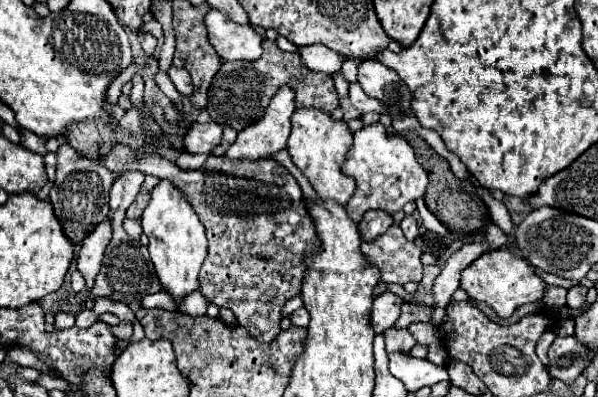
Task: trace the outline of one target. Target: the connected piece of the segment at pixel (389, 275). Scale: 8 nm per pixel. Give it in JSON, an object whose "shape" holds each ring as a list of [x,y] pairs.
{"shape":[[[391,227],[373,243],[363,241],[361,251],[379,267],[382,282],[404,285],[407,281],[421,281],[421,251],[405,239],[399,227]]]}

